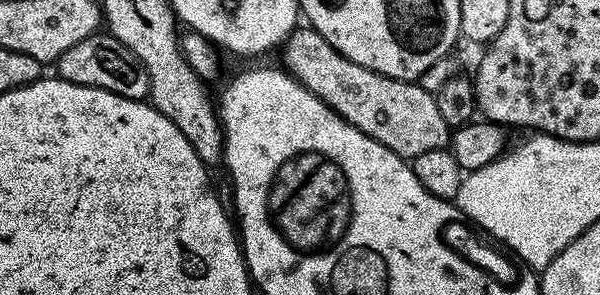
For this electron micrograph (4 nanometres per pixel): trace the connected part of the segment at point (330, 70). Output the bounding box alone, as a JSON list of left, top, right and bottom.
[282,24,450,160]

